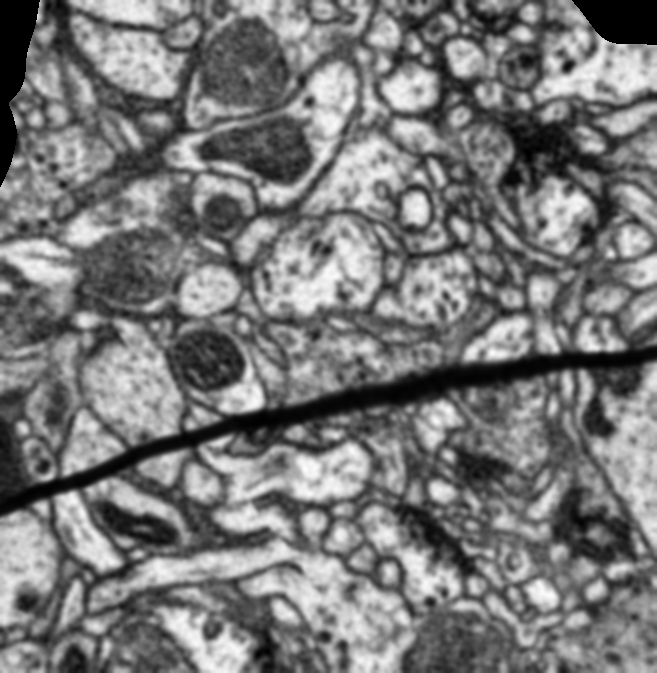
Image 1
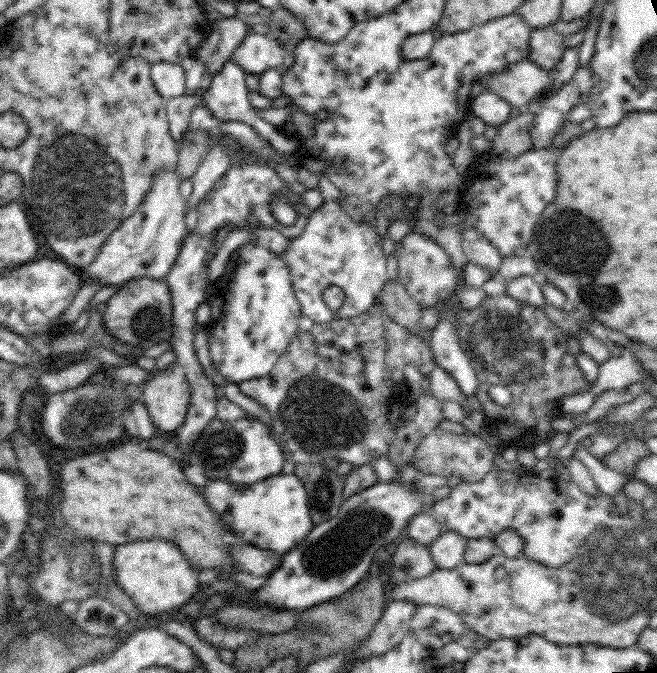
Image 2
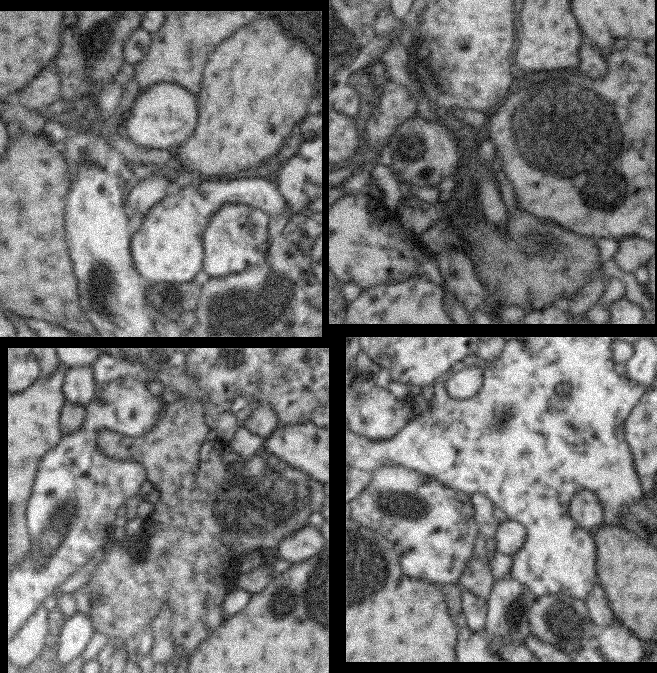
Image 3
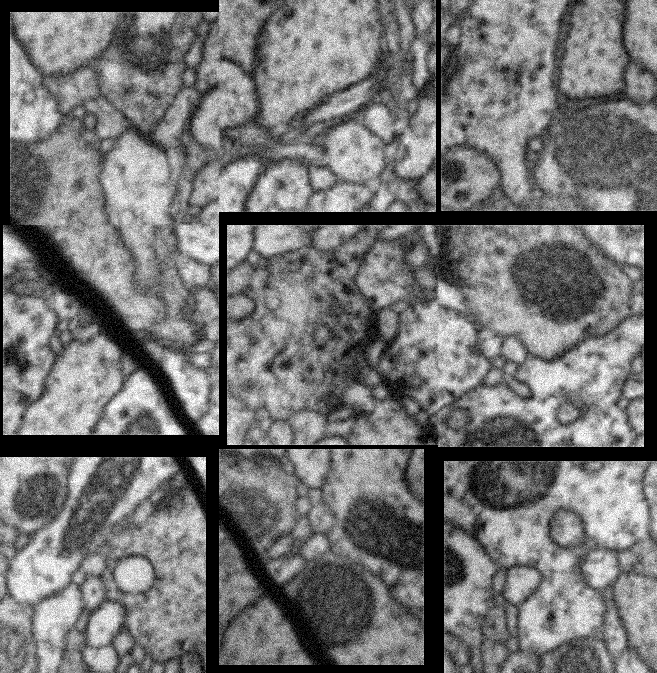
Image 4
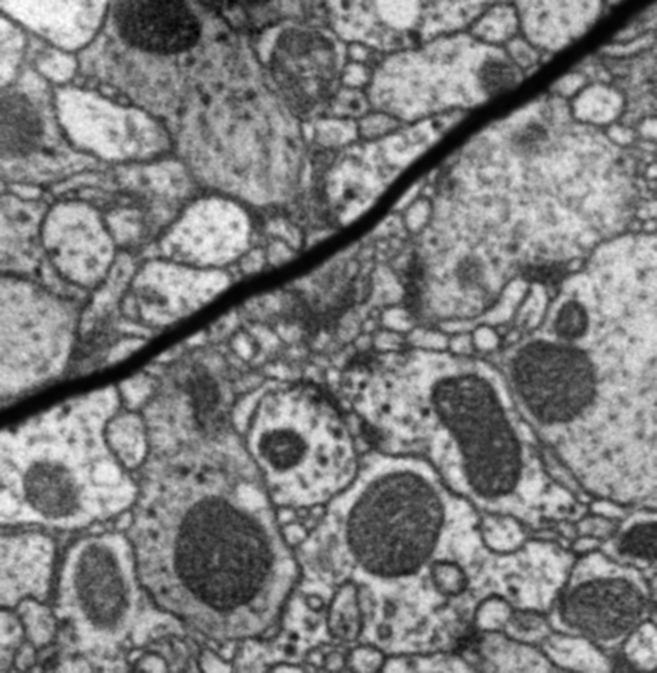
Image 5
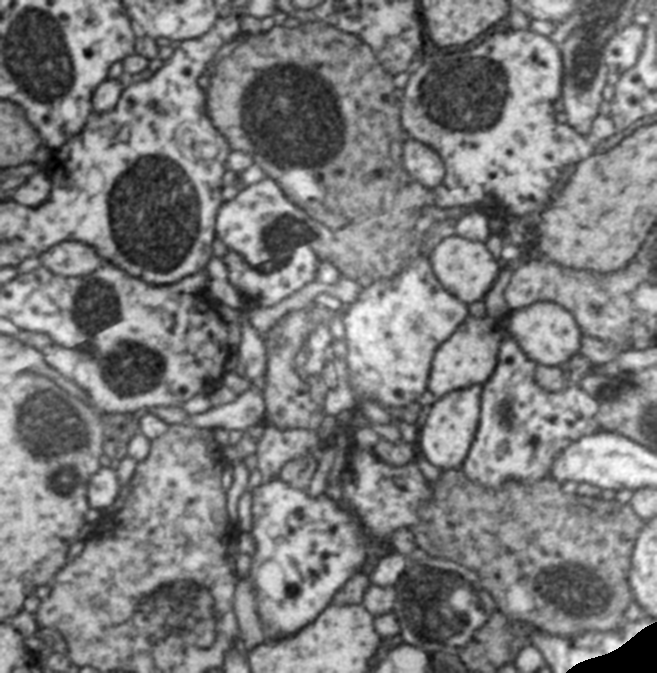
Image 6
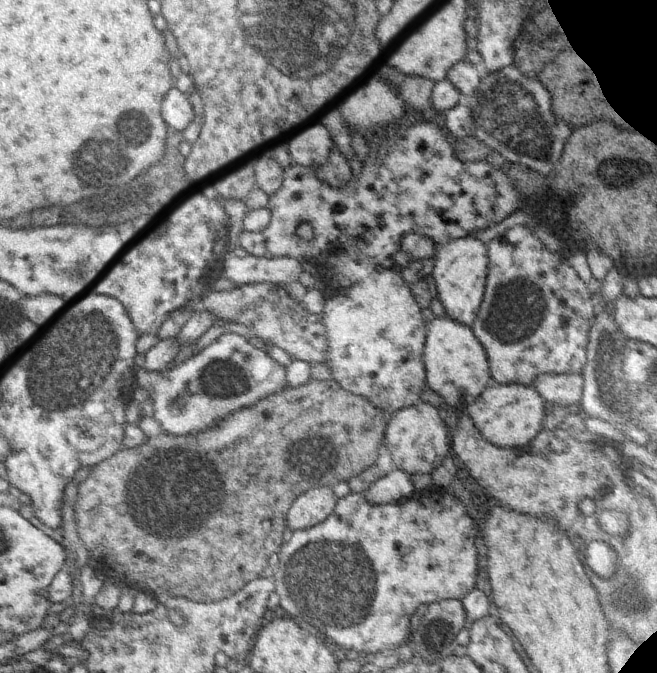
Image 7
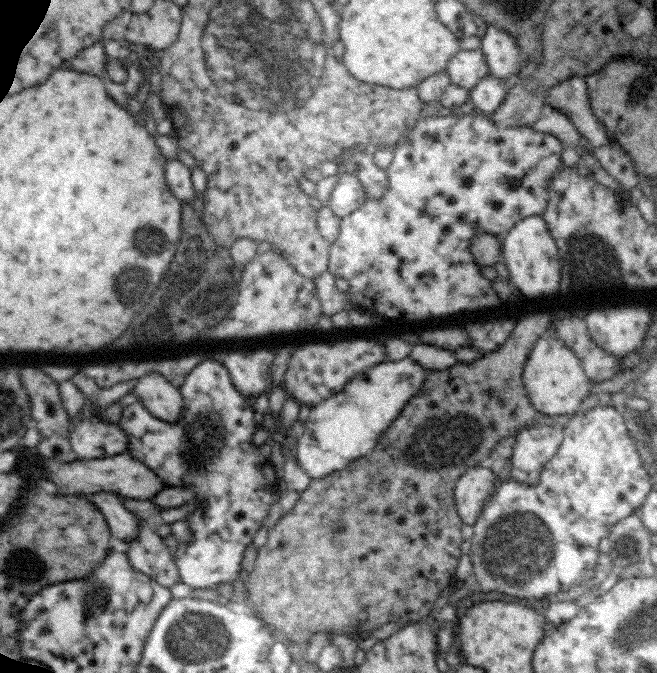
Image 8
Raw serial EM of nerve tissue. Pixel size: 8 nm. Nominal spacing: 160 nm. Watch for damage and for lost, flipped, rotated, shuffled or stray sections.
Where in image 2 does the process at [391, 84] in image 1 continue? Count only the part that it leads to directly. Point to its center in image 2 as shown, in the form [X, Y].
[226, 95]

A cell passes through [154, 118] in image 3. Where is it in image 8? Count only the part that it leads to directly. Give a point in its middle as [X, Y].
[617, 319]

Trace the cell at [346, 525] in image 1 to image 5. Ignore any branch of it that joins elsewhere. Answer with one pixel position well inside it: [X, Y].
[336, 133]

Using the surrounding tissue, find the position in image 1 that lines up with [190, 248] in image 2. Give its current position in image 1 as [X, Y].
[306, 185]

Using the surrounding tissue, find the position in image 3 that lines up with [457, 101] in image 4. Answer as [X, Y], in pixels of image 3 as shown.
[415, 80]

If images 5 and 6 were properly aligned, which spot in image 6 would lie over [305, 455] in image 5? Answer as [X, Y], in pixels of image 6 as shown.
[267, 240]

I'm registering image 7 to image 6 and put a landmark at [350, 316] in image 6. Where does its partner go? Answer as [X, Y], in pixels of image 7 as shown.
[321, 348]

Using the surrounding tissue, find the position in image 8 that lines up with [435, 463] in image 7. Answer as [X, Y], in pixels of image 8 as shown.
[573, 394]

